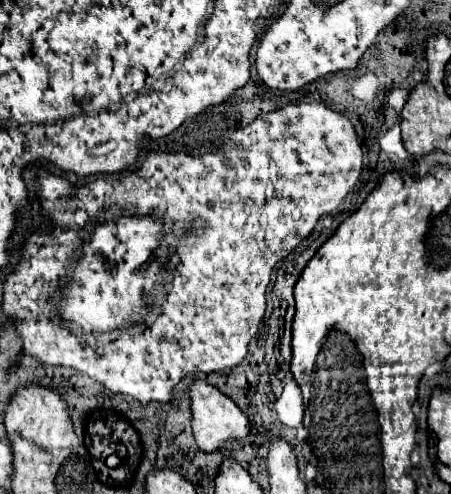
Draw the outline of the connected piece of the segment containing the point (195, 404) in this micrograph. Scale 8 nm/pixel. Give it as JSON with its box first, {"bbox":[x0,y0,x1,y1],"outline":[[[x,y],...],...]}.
{"bbox":[190,381,250,453],"outline":[[[196,381],[190,389],[192,397],[192,431],[198,447],[204,453],[214,453],[226,445],[228,439],[246,439],[250,433],[250,421],[242,413],[242,409],[224,393],[220,393],[214,385],[206,381]]]}

